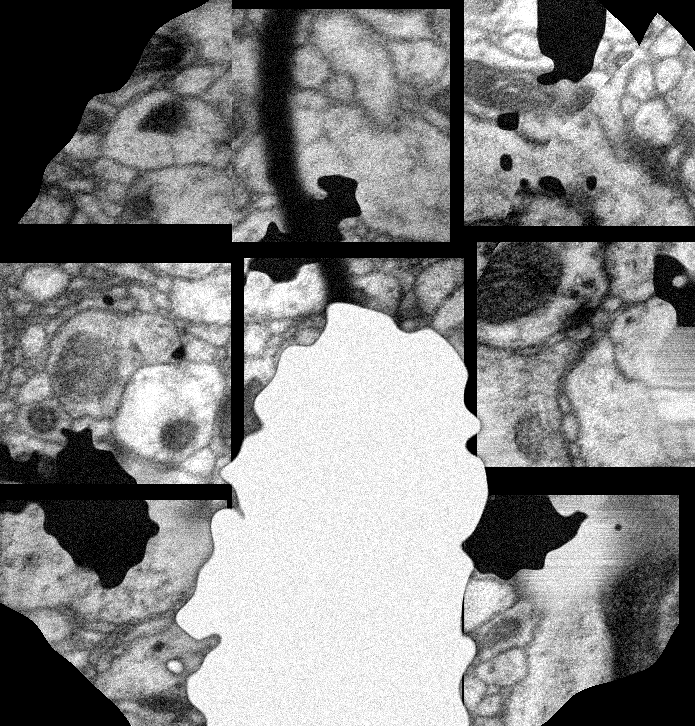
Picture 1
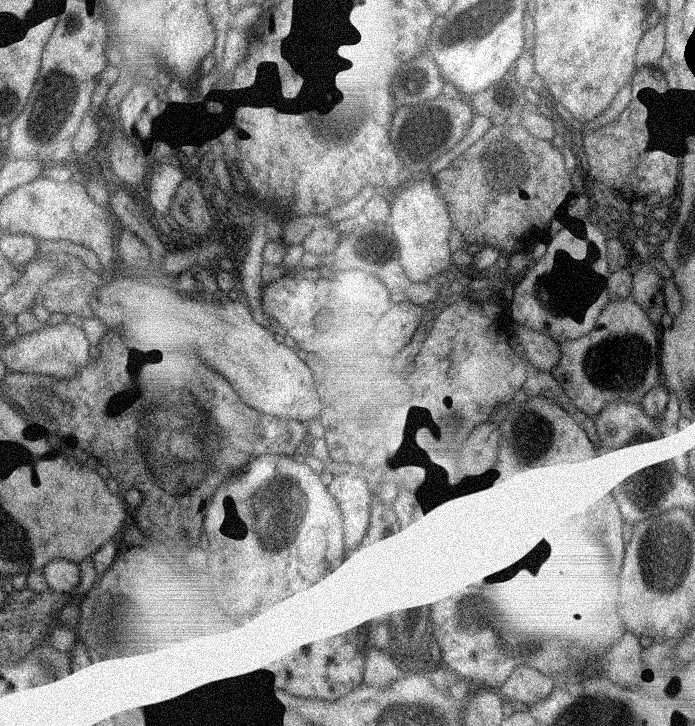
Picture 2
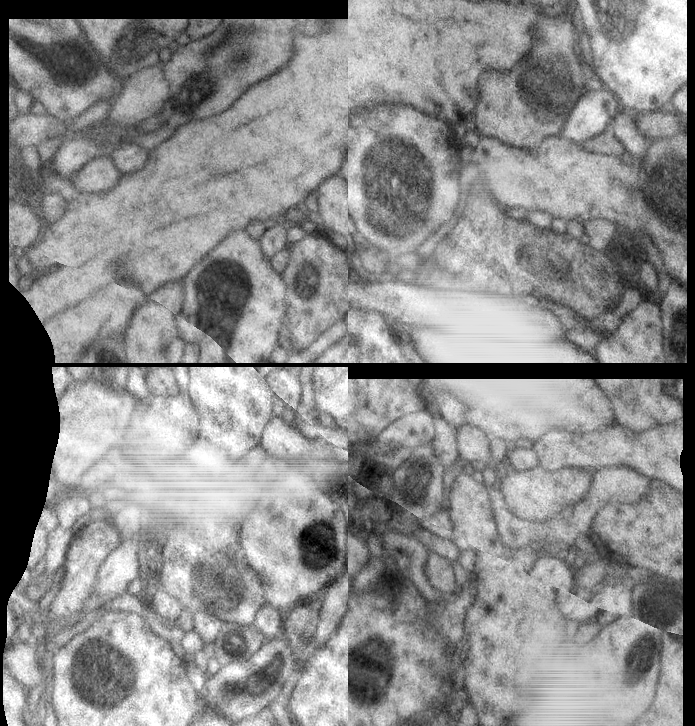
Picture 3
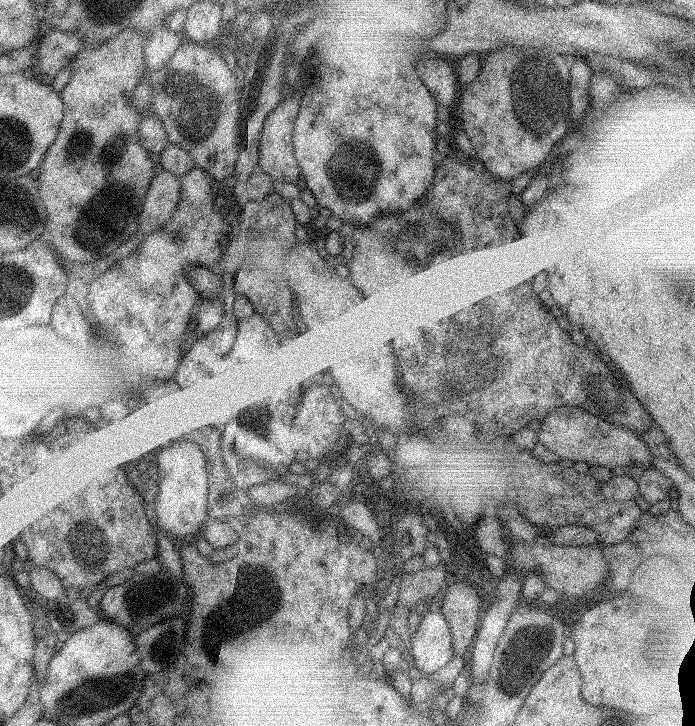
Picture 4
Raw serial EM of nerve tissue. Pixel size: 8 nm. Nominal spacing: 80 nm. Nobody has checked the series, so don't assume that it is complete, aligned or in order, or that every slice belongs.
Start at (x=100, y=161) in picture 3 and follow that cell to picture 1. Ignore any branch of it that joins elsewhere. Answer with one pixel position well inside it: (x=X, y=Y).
(x=308, y=70)

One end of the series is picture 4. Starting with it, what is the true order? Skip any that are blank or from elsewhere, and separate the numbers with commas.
4, 2, 1, 3

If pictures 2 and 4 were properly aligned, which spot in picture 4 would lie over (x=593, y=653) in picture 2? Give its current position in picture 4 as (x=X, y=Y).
(x=95, y=75)

